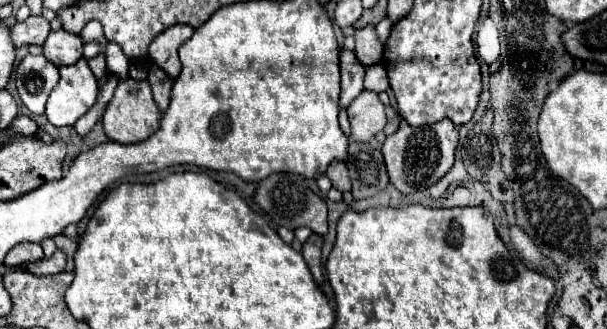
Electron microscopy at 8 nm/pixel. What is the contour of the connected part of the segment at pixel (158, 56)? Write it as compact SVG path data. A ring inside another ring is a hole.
M176 24L176 26L170 26L166 28L158 40L154 40L148 48L148 54L150 54L150 60L154 64L158 64L172 80L176 80L180 76L180 68L182 68L182 62L178 58L178 48L190 40L194 28L186 26L186 24Z

